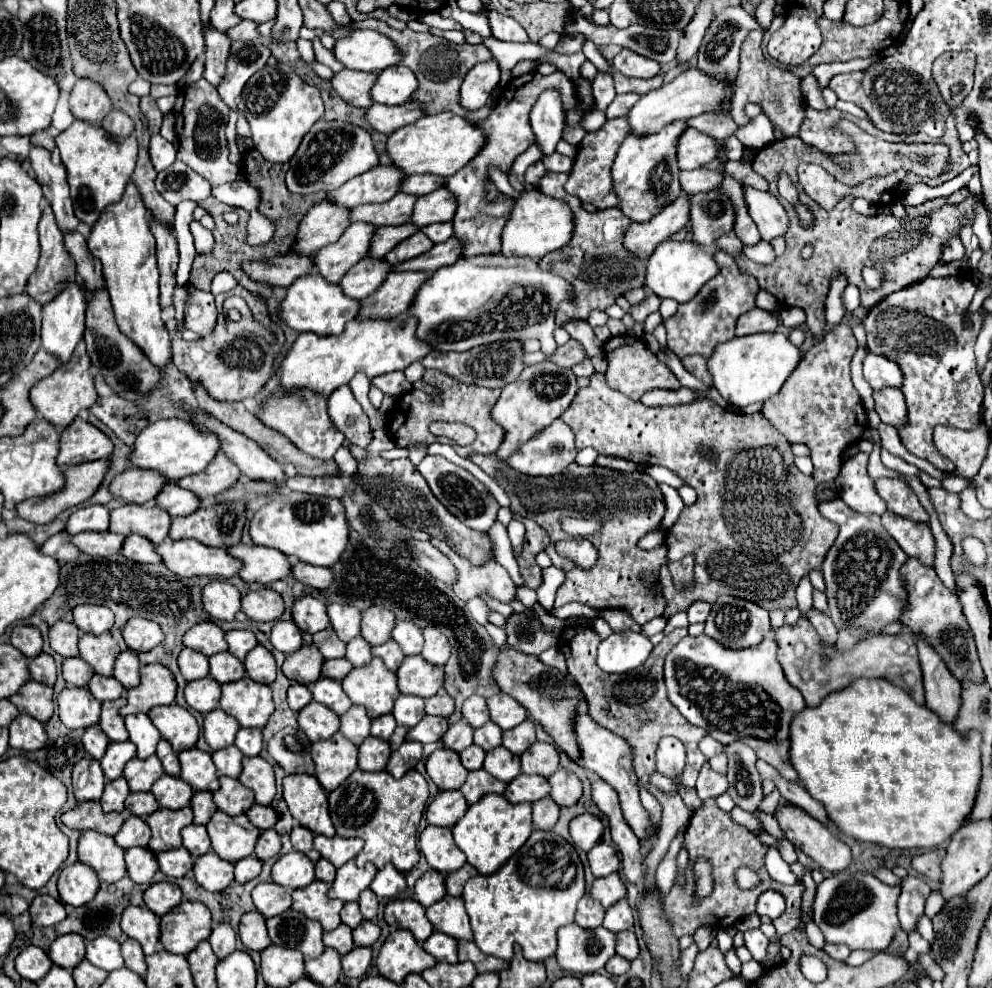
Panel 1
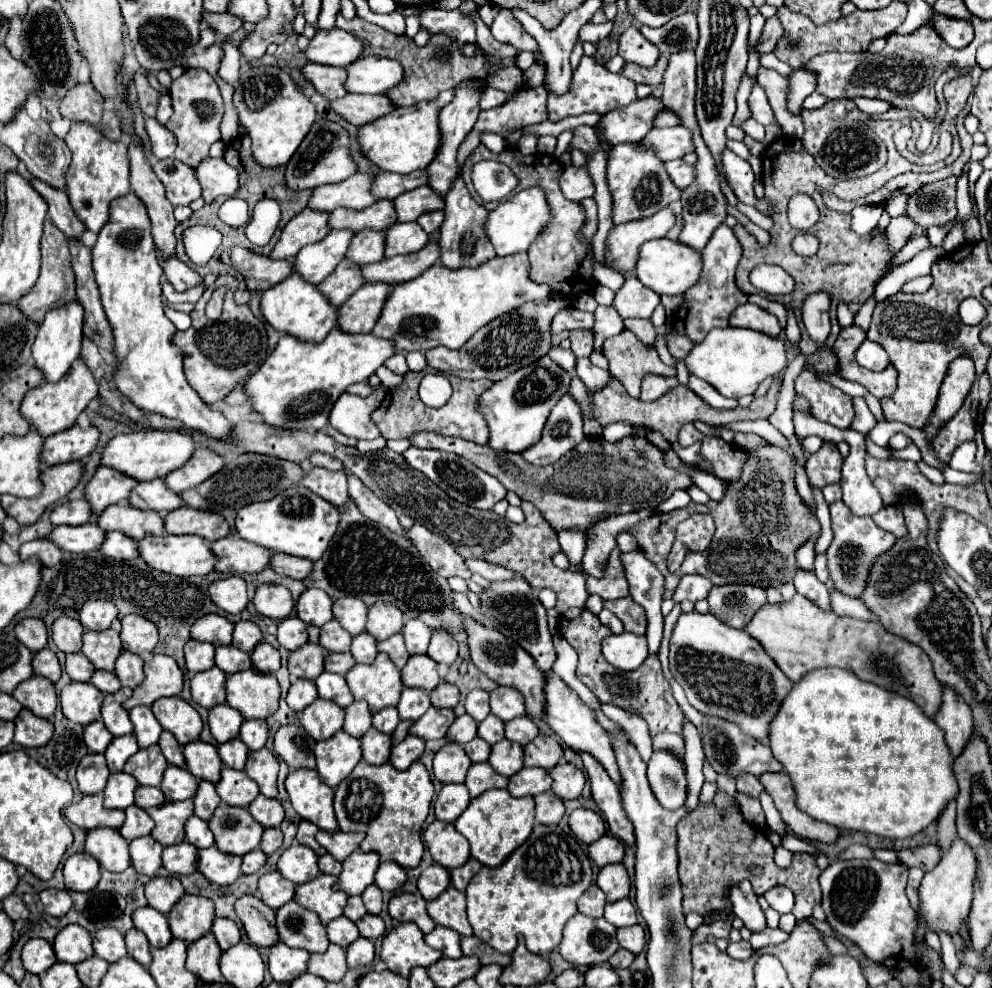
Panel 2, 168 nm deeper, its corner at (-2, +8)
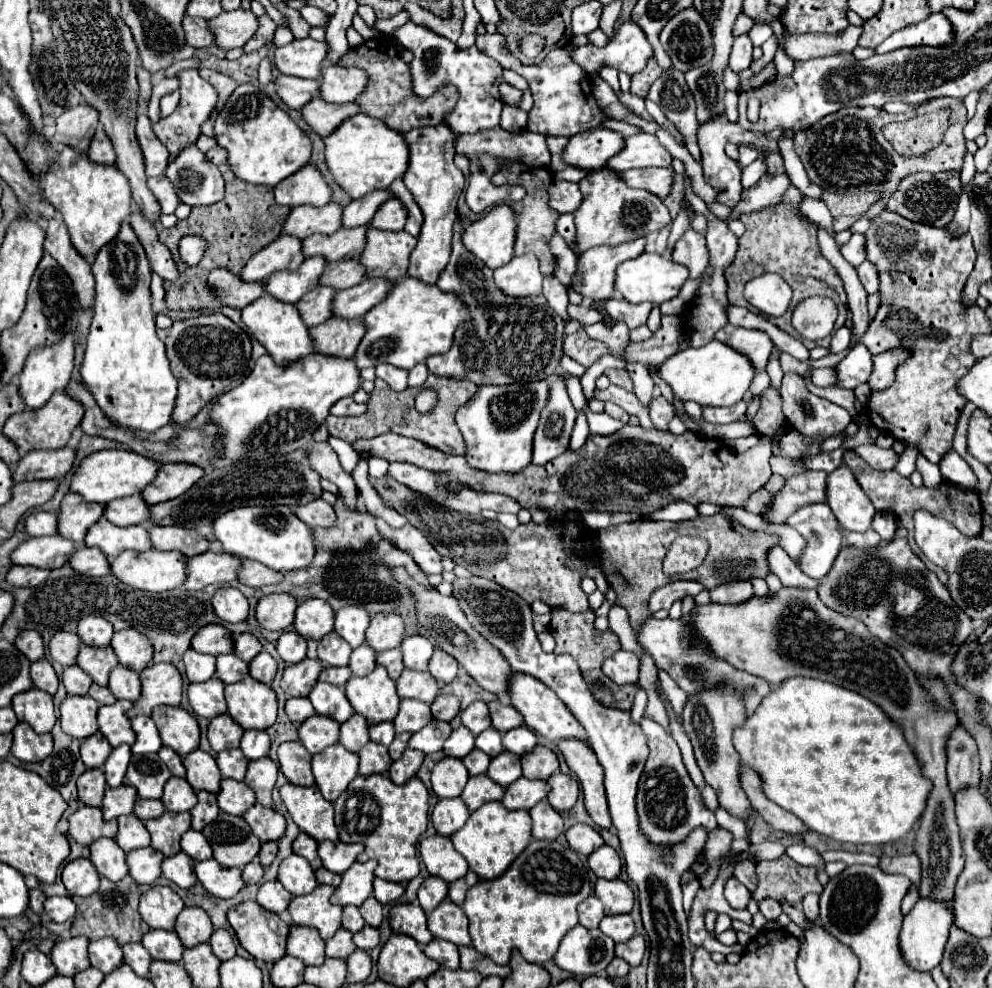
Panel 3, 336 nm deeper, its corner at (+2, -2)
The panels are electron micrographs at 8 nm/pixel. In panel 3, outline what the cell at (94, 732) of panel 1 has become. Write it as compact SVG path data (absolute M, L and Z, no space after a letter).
M100 732L84 738L80 744L80 754L88 768L100 768L110 752L112 746L108 746L108 740Z

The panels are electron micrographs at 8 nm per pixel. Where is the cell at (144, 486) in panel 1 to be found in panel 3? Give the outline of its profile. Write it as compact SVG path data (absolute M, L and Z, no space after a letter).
M66 494L58 514L58 534L74 540L76 544L84 544L84 536L96 520L104 514L104 506L96 502L84 502L80 494Z

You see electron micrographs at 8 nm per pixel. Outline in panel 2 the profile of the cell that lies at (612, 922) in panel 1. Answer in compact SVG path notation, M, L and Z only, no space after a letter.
M622 898L618 902L606 904L606 912L604 918L614 924L616 928L622 926L634 926L636 924L636 908L632 906L632 902L628 898Z

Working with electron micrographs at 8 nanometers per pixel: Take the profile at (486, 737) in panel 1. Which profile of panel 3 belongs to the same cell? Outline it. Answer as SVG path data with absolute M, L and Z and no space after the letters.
M488 728L488 730L484 730L482 734L476 736L476 748L480 748L480 750L486 752L490 758L494 758L494 756L498 756L498 754L504 750L500 738L502 738L502 734L500 734L498 730Z

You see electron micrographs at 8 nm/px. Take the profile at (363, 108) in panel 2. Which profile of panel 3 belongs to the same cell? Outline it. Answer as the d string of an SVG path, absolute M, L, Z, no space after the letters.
M314 98L314 102L308 102L308 106L302 108L304 120L320 134L332 134L344 120L360 114L360 106L356 102L350 104L330 104L322 98Z

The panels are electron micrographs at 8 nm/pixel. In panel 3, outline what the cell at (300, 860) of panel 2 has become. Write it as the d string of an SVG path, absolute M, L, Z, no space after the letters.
M290 854L288 858L282 860L282 864L278 868L278 882L292 896L302 896L316 888L316 878L314 878L312 866L308 864L306 858L302 858L298 854Z

